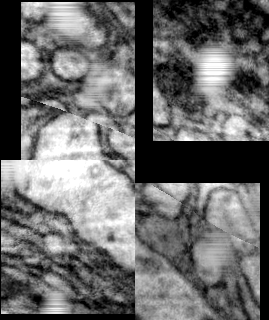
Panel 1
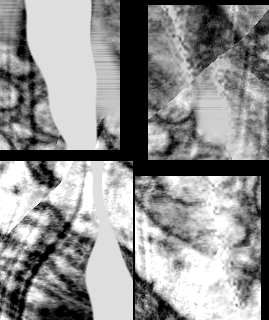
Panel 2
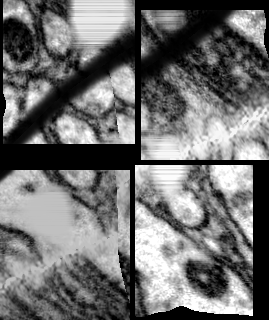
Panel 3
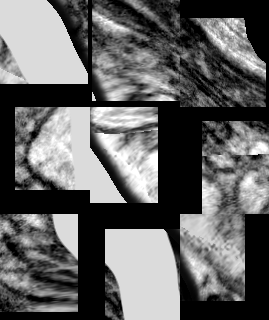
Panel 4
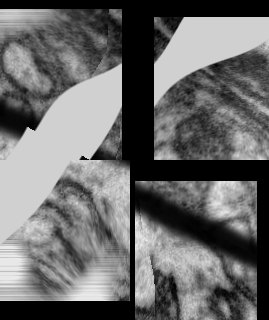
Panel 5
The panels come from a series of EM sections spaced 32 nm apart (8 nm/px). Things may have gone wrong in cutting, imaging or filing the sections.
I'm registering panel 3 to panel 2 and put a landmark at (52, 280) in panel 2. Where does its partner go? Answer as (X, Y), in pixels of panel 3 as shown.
(61, 295)

